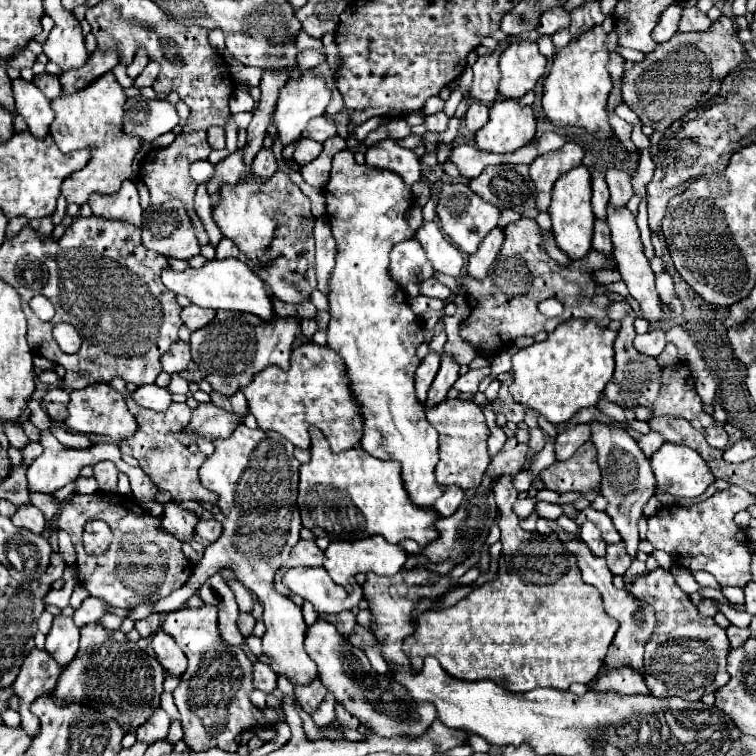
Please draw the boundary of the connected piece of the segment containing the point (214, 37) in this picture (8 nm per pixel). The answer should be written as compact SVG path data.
M220 29L209 32L209 43L218 52L222 53L225 49L225 37Z

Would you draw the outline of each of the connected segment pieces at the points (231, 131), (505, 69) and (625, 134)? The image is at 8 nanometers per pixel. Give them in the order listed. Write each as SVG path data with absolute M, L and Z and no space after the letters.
M230 114L227 123L225 125L225 135L226 135L226 148L229 153L233 153L237 149L238 135L236 132L236 124L234 121L233 114Z
M519 41L511 43L499 59L501 81L499 95L505 99L521 99L527 91L531 91L537 79L545 73L547 59L539 53L535 41Z
M609 111L609 125L613 129L613 133L617 135L617 139L625 145L627 151L635 151L635 145L631 143L631 125L627 121L623 121L621 117L617 117L613 111Z

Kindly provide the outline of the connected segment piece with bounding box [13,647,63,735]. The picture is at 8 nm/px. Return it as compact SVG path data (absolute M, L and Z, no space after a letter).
M31 649L29 655L25 657L19 675L13 683L13 689L17 697L21 699L21 727L29 735L37 735L39 731L39 719L29 711L29 705L39 697L55 689L57 679L61 675L63 667L57 667L57 661L53 655L45 653L43 649Z

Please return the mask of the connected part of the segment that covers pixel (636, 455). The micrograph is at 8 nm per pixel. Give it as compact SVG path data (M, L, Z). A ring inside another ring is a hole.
M591 421L591 441L597 447L597 457L599 457L599 467L603 475L601 483L601 495L607 499L607 509L609 517L613 519L615 529L627 543L627 553L635 557L637 545L639 545L639 533L637 533L637 521L643 515L645 503L653 497L655 493L655 475L653 469L649 467L649 459L643 455L639 449L637 441L627 435L623 429L617 425L605 425L603 421Z

